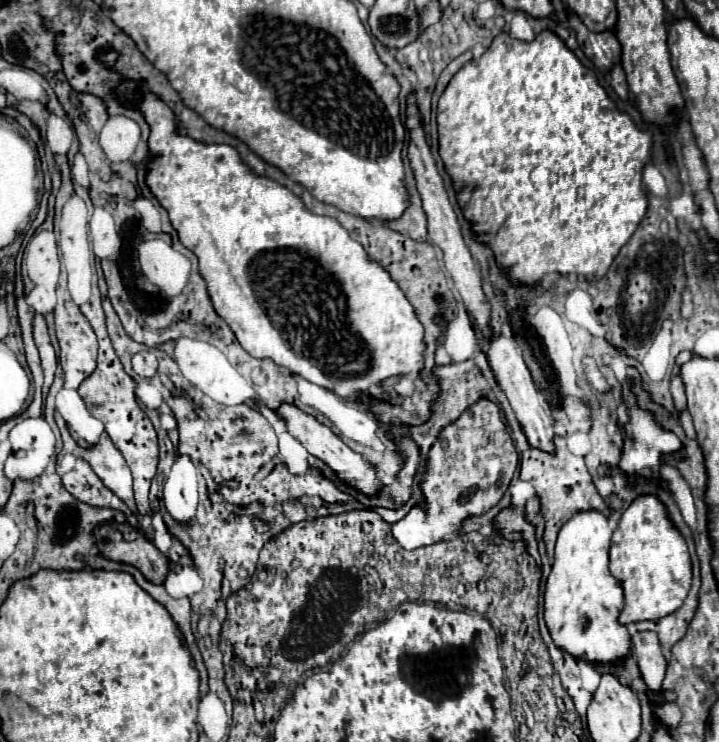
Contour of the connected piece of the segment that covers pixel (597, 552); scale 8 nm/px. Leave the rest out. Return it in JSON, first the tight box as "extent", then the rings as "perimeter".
{"extent":[545,510,631,662],"perimeter":[[[597,510],[571,516],[555,544],[555,562],[545,584],[545,622],[553,642],[585,662],[617,662],[631,650],[629,632],[617,622],[623,608],[623,590],[609,574],[609,518]]]}

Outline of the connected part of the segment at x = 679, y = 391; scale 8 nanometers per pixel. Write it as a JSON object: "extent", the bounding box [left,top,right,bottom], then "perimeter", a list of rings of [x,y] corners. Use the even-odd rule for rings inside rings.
{"extent":[671,376,687,410],"perimeter":[[[673,376],[671,378],[671,394],[673,394],[673,402],[675,402],[675,408],[677,410],[683,410],[687,406],[685,402],[685,390],[683,390],[683,382],[679,376]]]}

